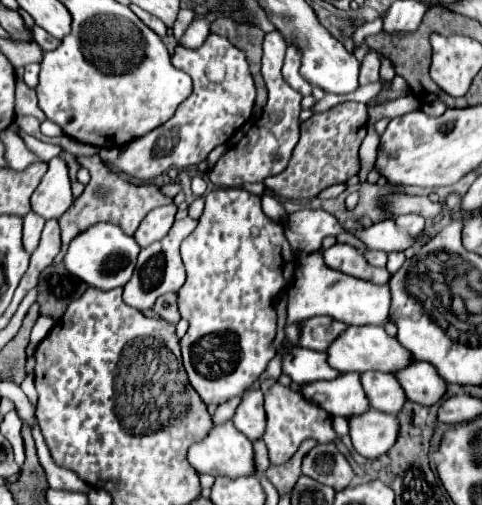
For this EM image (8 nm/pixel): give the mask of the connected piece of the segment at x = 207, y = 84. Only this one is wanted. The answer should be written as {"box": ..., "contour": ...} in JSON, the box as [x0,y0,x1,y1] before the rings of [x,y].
{"box":[104,33,256,181],"contour":[[[210,33],[198,49],[176,45],[170,61],[176,69],[190,75],[190,97],[178,105],[172,119],[148,135],[134,139],[124,153],[118,149],[104,149],[104,155],[110,155],[110,165],[116,165],[122,173],[140,181],[152,181],[170,167],[182,169],[204,161],[214,147],[224,145],[250,119],[256,101],[256,87],[246,55],[222,35]]]}

